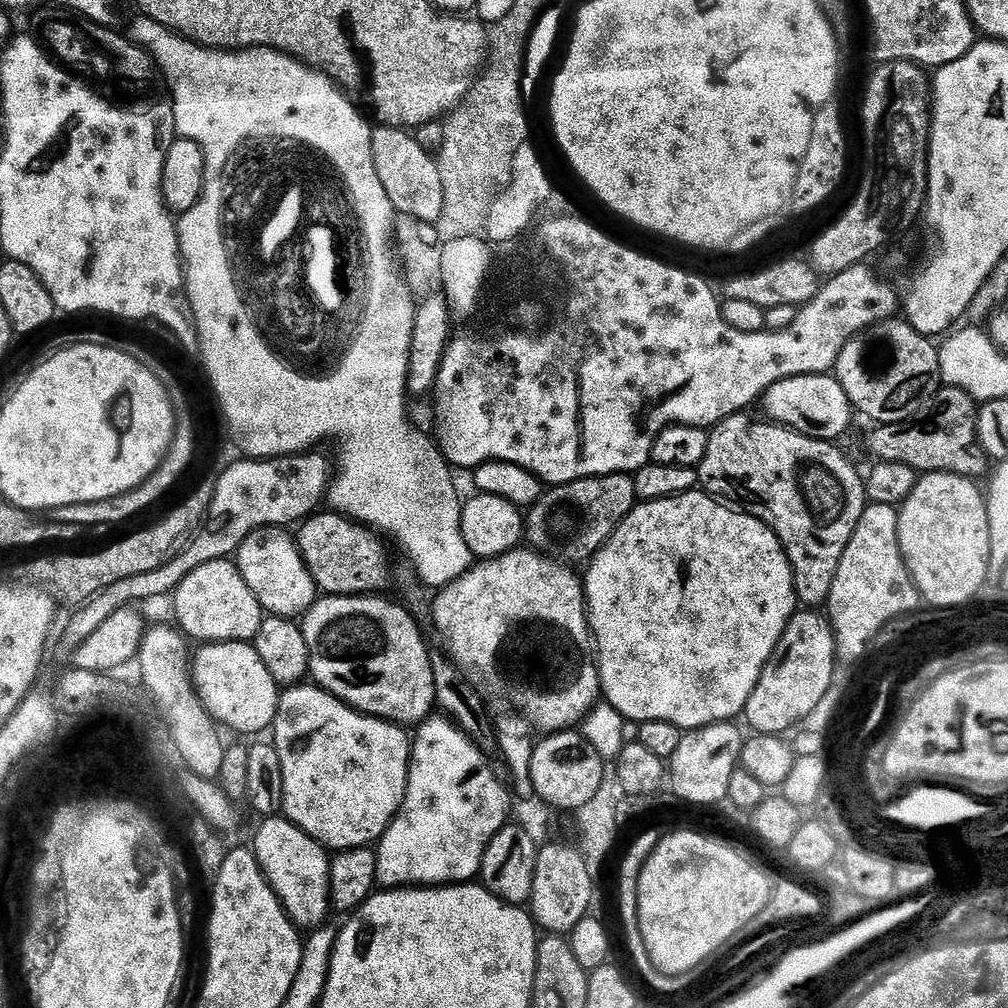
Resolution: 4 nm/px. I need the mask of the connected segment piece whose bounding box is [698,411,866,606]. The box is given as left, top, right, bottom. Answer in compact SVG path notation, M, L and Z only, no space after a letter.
M747 411L735 412L709 431L706 454L698 466L699 487L709 496L723 498L757 516L771 528L792 567L797 601L804 606L827 605L838 574L838 562L866 507L865 477L833 441L816 440L771 419L755 420L748 415Z

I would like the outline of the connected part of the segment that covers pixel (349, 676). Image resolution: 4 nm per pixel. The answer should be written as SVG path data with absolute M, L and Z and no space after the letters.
M383 595L330 596L317 599L302 617L308 647L308 671L319 687L325 688L365 716L377 716L401 726L419 725L433 715L436 704L430 648L424 645L421 625L403 603L383 600Z

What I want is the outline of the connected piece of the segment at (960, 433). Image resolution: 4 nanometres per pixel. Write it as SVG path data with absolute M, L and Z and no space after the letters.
M944 386L907 416L902 422L876 424L868 436L868 448L877 461L902 462L918 474L953 472L959 476L980 478L986 455L976 438L977 401L961 388Z

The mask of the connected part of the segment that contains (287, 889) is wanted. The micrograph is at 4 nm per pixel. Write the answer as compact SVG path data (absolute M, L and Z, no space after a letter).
M283 815L265 819L256 832L256 841L250 844L260 863L269 886L287 910L293 924L304 930L315 930L330 916L330 852L310 834Z

